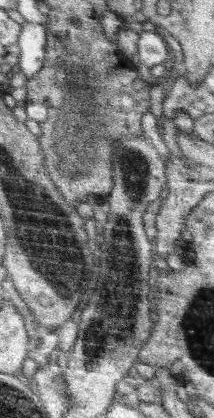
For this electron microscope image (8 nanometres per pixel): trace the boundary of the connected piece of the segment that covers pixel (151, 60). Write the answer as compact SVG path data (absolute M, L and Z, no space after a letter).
M142 31L139 34L138 57L140 57L140 62L136 65L138 74L141 74L141 79L145 84L158 82L158 79L151 75L150 69L156 64L164 64L166 56L168 56L168 48L162 36L158 36L155 31Z

